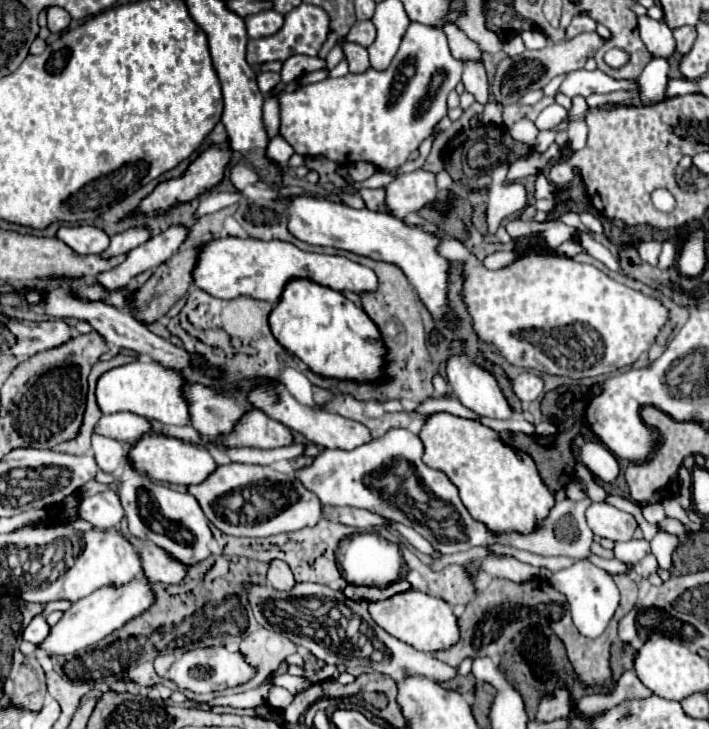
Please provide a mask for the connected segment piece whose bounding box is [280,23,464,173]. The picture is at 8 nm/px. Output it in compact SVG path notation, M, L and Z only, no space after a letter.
M410 23L398 55L392 59L386 71L374 71L368 67L362 73L348 73L344 77L328 77L320 83L304 85L300 91L280 95L280 131L282 137L294 147L296 153L316 157L322 155L338 165L352 165L356 161L368 161L378 171L390 173L404 165L412 151L432 135L436 123L446 117L446 97L460 83L464 63L454 59L448 47L446 33L440 27L422 23Z

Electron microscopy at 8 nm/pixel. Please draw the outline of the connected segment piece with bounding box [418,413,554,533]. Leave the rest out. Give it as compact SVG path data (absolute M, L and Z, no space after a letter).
M432 413L426 417L418 437L424 443L424 463L432 469L442 471L456 485L460 499L466 505L468 513L476 521L482 521L490 531L530 533L532 525L538 525L548 515L548 509L552 509L554 495L542 483L532 457L528 453L518 451L512 445L504 443L500 439L500 435L496 431L492 431L490 427L486 427L474 419L462 419L462 417L456 417L450 413Z

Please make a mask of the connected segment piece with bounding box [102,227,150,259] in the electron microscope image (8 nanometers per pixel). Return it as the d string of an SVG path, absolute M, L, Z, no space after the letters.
M132 227L120 235L114 235L110 241L110 247L102 253L104 259L110 259L114 255L124 255L128 251L132 251L134 247L146 243L150 239L150 231L144 227Z

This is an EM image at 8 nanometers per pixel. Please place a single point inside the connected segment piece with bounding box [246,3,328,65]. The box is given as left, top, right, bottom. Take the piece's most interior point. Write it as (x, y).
(305, 29)

